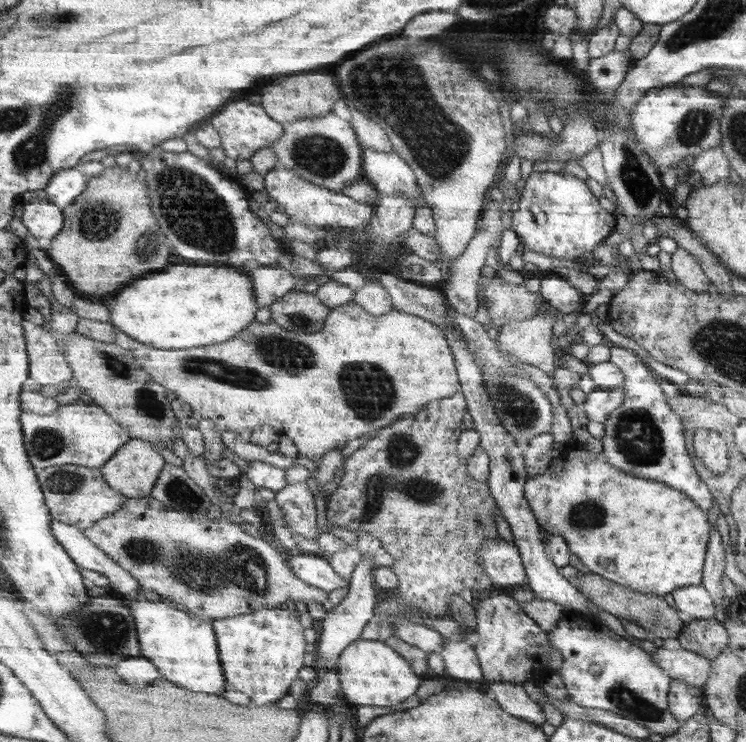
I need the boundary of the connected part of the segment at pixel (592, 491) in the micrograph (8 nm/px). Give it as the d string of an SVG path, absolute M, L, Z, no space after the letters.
M573 440L569 442L569 447L567 447L564 456L566 457L558 474L554 474L553 470L555 468L549 467L544 473L530 477L526 482L524 491L526 499L534 510L538 523L548 534L565 537L571 552L582 561L586 571L603 576L605 579L623 587L633 588L635 592L659 597L672 594L679 588L700 586L704 583L706 555L708 554L710 536L712 535L712 527L705 509L701 510L689 496L685 496L681 491L677 492L675 488L671 488L671 486L662 481L649 480L617 468L617 466L609 462L608 456L604 452L590 453L589 451L578 449L573 445Z

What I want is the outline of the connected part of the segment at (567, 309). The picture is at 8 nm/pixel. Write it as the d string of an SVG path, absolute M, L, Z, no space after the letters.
M554 272L548 273L548 277L546 275L540 281L540 291L550 306L562 314L571 314L575 310L582 311L588 298L567 282L564 277Z

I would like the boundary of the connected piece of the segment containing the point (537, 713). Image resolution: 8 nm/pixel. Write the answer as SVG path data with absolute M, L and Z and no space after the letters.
M494 682L489 685L489 688L496 692L495 699L505 712L509 712L509 714L513 714L521 720L532 722L537 726L543 726L547 722L541 706L537 702L530 702L527 692L523 691L521 686L510 682Z

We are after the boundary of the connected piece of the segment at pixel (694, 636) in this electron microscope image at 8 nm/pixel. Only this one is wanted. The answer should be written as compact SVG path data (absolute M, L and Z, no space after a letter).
M716 618L687 621L687 628L679 636L685 650L698 652L709 660L717 658L729 645L729 632L724 624Z

